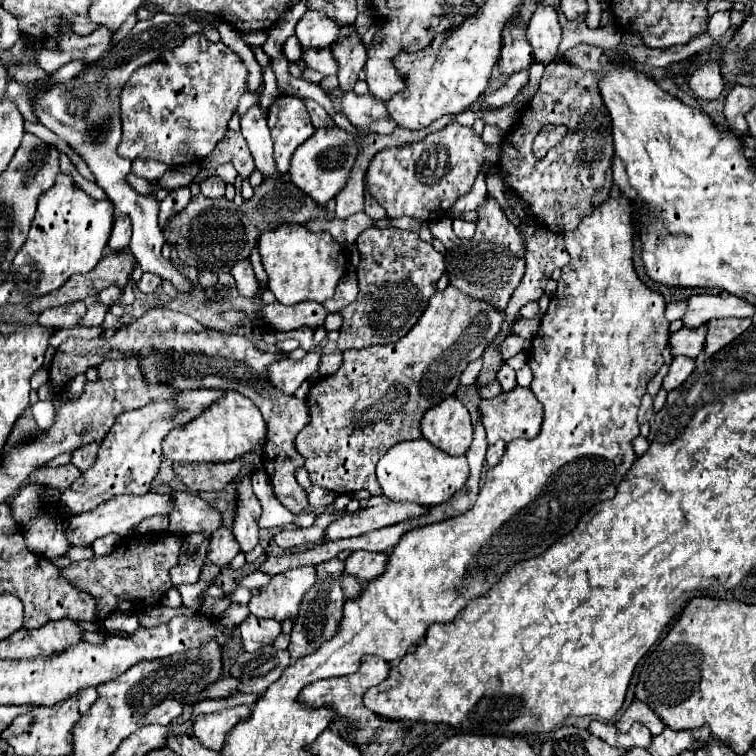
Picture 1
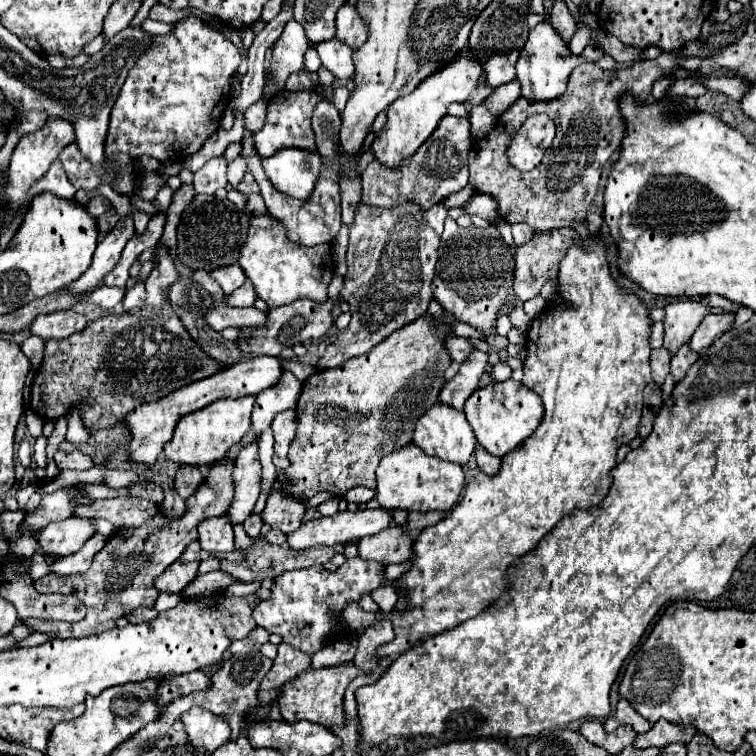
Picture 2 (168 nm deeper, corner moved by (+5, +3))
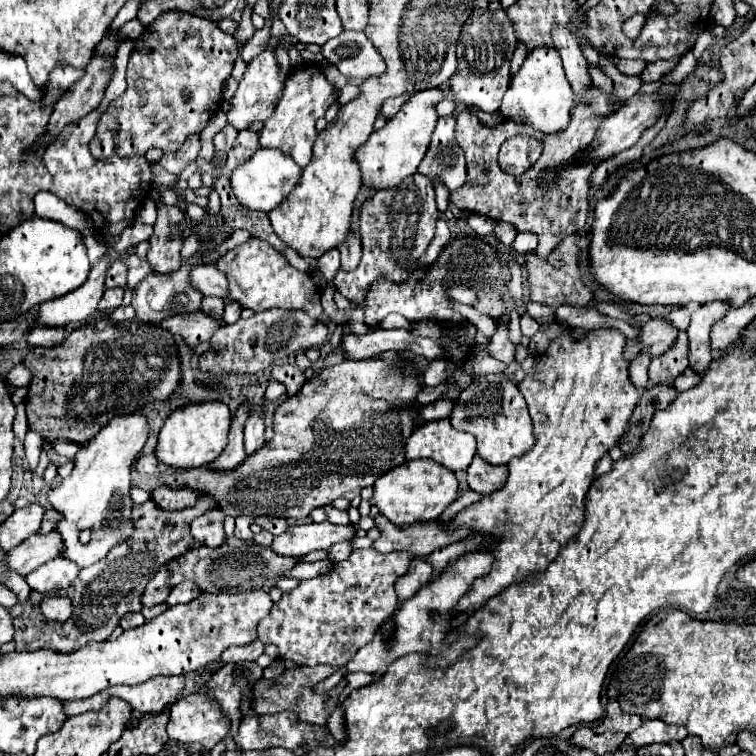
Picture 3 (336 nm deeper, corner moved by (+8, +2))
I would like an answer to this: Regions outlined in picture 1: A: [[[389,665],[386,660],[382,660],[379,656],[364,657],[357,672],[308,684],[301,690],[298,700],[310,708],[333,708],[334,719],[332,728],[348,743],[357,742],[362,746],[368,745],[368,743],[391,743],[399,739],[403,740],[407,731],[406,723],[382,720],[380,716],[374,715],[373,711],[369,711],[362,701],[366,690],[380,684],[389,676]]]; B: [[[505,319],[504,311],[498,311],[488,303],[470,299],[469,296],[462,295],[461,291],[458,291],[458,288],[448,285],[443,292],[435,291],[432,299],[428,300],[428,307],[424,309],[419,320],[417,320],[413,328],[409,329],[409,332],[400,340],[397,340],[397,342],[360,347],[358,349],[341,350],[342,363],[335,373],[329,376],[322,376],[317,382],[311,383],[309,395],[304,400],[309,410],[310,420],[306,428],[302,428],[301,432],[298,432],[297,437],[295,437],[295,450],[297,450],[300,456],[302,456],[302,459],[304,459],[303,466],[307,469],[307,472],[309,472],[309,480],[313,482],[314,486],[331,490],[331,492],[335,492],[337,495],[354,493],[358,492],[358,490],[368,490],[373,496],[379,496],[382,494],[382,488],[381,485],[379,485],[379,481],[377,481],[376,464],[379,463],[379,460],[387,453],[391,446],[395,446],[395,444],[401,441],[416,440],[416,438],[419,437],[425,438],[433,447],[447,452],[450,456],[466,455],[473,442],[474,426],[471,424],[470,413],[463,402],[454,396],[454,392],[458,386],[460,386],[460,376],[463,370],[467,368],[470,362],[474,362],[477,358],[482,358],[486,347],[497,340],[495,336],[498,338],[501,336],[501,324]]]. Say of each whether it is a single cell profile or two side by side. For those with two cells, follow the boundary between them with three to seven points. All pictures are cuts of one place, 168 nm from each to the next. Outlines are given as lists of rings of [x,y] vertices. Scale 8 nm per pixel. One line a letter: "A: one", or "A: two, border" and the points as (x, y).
A: one
B: two, border (453, 395), (431, 407), (422, 416), (419, 425), (421, 436)

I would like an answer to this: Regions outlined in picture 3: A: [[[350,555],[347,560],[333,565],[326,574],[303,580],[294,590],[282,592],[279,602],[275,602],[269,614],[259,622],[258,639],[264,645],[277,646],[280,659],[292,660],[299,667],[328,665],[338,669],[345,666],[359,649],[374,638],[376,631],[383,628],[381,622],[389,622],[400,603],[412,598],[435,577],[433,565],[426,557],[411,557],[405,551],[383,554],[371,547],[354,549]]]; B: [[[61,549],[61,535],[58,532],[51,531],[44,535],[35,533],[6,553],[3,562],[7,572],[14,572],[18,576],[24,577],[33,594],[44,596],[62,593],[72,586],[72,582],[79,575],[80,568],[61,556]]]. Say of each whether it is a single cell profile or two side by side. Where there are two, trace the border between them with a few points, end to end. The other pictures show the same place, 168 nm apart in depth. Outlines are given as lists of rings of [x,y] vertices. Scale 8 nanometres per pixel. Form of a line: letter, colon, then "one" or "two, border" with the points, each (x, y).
A: two, border (412, 557), (408, 569), (394, 584), (399, 603)
B: two, border (59, 554), (57, 557), (45, 561), (24, 577)

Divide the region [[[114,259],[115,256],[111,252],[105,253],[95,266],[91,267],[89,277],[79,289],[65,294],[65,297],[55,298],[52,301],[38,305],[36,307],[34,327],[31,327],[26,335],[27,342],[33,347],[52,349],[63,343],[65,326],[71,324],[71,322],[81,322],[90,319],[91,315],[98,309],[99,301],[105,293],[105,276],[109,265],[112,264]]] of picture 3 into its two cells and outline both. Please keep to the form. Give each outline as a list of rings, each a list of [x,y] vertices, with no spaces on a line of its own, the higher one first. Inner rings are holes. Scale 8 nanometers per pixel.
[[[111,252],[105,253],[95,266],[91,267],[89,277],[79,289],[65,294],[65,297],[38,305],[34,326],[64,328],[71,322],[90,319],[105,293],[105,276],[114,259]]]
[[[34,326],[28,330],[26,335],[27,342],[33,347],[42,349],[52,349],[55,346],[60,346],[64,341],[64,328],[61,327],[46,327]]]

